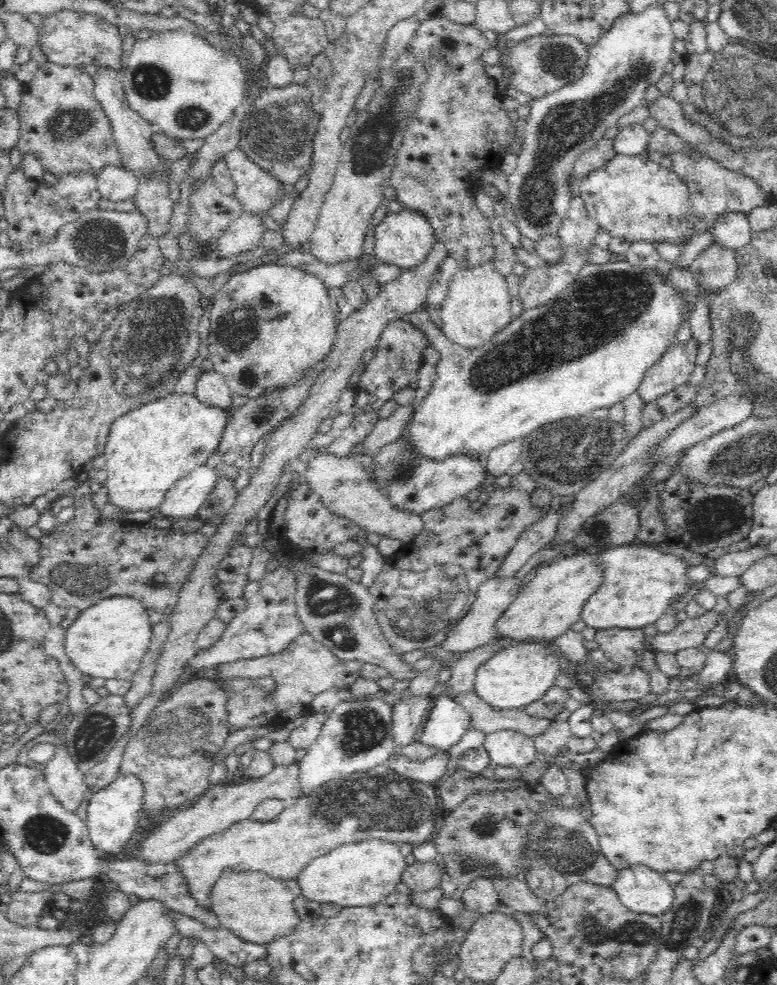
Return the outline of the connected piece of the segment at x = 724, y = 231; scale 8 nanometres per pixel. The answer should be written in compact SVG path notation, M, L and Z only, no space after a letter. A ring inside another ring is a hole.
M724 212L714 227L715 242L736 250L750 244L753 230L748 215L744 212Z

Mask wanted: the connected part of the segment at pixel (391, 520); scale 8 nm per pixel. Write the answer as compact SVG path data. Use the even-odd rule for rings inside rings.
M320 451L315 459L308 462L308 468L304 475L320 497L323 508L352 521L358 527L358 530L362 530L367 535L372 533L378 534L380 537L396 538L396 540L406 544L416 539L416 536L419 536L422 532L424 521L421 514L414 512L412 509L400 508L399 505L392 504L391 497L383 490L382 485L379 485L376 480L369 480L368 472L363 469L353 456L340 458Z

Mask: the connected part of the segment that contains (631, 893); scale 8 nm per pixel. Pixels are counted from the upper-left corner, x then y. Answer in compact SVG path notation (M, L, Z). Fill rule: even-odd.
M648 867L619 869L619 879L613 884L620 900L632 911L640 914L652 914L659 917L675 903L675 889L664 879L663 873Z

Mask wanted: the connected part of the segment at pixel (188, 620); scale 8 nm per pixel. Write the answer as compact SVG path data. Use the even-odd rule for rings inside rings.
M435 235L432 240L432 248L429 249L428 254L424 256L424 260L421 260L420 264L416 264L416 266L410 269L404 269L396 280L391 280L383 286L383 289L377 294L375 299L364 302L348 318L337 323L337 338L334 347L331 353L323 360L321 372L316 374L312 386L308 388L308 394L306 394L304 402L296 408L296 412L292 412L292 416L286 418L278 428L274 428L266 436L266 448L258 469L252 474L252 477L248 478L248 484L236 494L234 506L230 508L228 514L224 514L224 521L217 525L218 531L214 536L208 538L205 548L202 549L201 554L194 561L193 568L189 570L184 584L181 585L177 604L172 612L171 631L167 641L161 648L160 658L155 665L152 692L145 699L142 699L131 712L132 723L130 724L130 730L110 749L105 759L94 766L94 768L91 768L90 772L84 776L84 782L92 791L95 792L103 789L118 778L117 769L120 766L122 752L124 752L124 744L136 732L136 728L148 716L153 706L161 701L164 694L176 686L177 679L182 674L184 662L198 652L199 648L196 646L198 635L206 627L206 624L212 618L215 618L218 606L224 600L219 591L218 574L220 564L224 562L226 556L230 555L230 552L233 552L235 548L238 548L243 543L246 538L244 528L248 526L248 522L254 520L256 514L270 500L274 490L276 490L276 486L278 486L278 482L280 482L280 476L284 474L288 466L294 460L300 459L300 455L305 448L310 446L312 438L318 433L318 426L322 424L322 420L328 418L330 412L335 410L338 398L340 398L342 390L346 388L348 380L354 374L354 370L361 363L364 352L377 347L377 343L388 323L397 321L404 314L410 314L412 310L425 305L427 292L429 291L434 273L444 260L450 256L451 252L445 238Z

